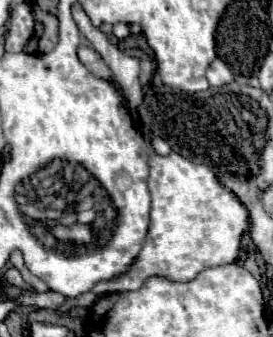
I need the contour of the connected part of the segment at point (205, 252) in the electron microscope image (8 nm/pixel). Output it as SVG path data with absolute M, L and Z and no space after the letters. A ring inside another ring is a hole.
M152 151L148 165L148 189L152 202L146 243L138 255L138 261L126 275L122 275L118 281L102 281L92 289L100 295L114 291L134 291L142 287L150 275L166 275L168 279L194 279L194 275L206 267L234 263L240 253L240 239L248 227L248 211L238 201L238 197L218 181L210 167L194 163L174 151L166 157Z

